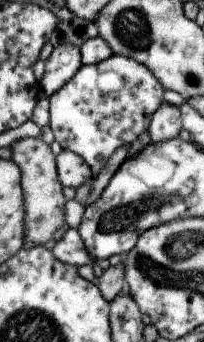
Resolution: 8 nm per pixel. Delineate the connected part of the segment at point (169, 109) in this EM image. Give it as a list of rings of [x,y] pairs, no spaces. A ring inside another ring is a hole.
[[[163,100],[157,110],[153,111],[146,132],[150,138],[149,142],[161,142],[178,138],[181,128],[178,107]]]

